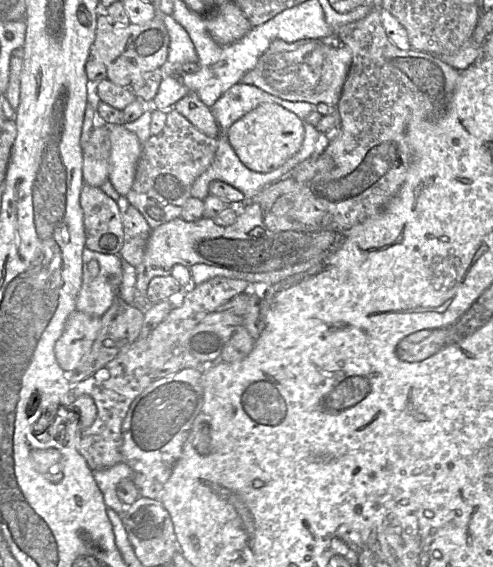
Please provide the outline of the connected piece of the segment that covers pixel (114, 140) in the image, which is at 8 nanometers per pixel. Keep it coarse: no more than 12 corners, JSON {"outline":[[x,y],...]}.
{"outline":[[106,124],[108,180],[129,192],[142,149],[123,125]]}

